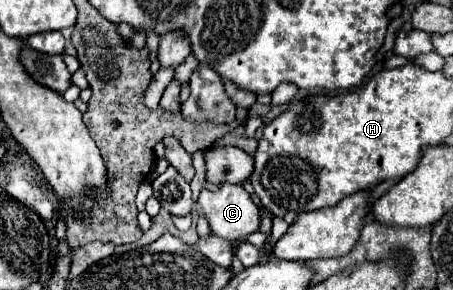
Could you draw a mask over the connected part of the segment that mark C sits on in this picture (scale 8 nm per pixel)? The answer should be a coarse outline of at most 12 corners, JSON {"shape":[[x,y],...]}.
{"shape":[[243,186],[203,190],[197,204],[211,234],[233,240],[259,228]]}

